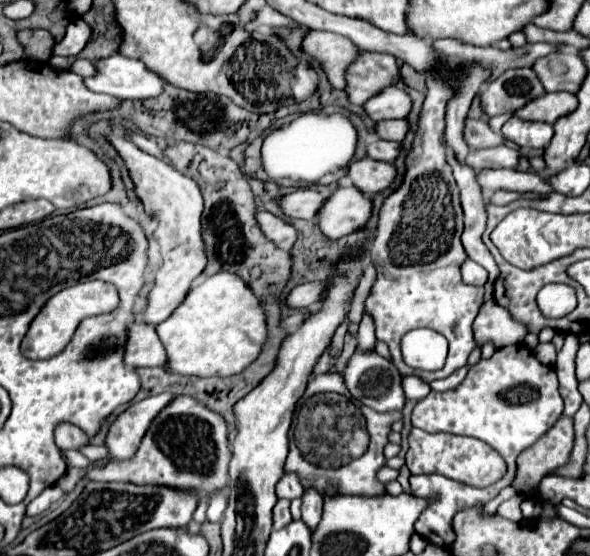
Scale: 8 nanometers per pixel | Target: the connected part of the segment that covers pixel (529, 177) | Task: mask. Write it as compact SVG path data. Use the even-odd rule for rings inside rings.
M481 170L477 182L483 190L515 190L515 192L539 192L551 194L553 188L545 184L535 172L517 170Z

